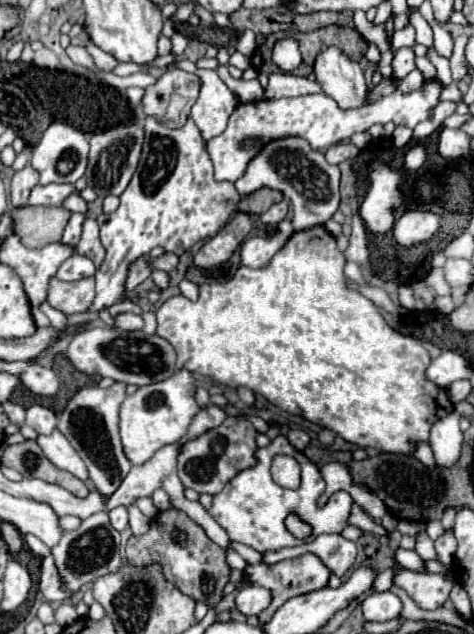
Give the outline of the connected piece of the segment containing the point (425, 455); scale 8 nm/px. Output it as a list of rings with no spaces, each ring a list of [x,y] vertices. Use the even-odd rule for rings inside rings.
[[[417,441],[415,443],[415,451],[413,451],[413,457],[419,459],[423,465],[427,467],[433,467],[435,465],[435,459],[433,459],[433,453],[431,453],[431,447],[423,441]]]

